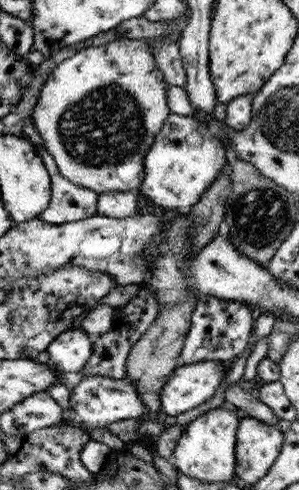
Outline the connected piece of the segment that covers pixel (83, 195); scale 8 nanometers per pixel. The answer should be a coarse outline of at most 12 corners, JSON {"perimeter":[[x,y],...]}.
{"perimeter":[[35,147],[53,180],[39,217],[55,225],[97,215],[99,193],[63,177],[52,155]]}

